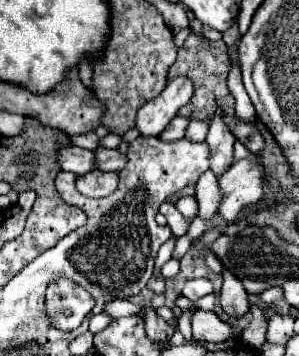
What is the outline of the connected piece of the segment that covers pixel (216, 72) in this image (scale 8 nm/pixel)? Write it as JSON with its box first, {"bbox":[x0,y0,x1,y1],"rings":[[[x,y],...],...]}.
{"bbox":[167,33,245,123],"rings":[[[191,33],[187,37],[187,41],[183,43],[183,47],[179,49],[179,55],[177,55],[177,61],[171,65],[167,78],[168,80],[175,77],[175,75],[185,75],[193,81],[195,85],[195,93],[191,97],[191,101],[179,109],[179,115],[187,117],[187,119],[199,119],[199,121],[211,121],[215,111],[221,109],[225,111],[225,121],[227,123],[245,123],[245,121],[237,121],[237,115],[233,111],[233,95],[229,93],[229,87],[227,87],[227,75],[229,75],[229,69],[231,69],[231,59],[229,59],[229,49],[223,41],[209,41],[209,43],[199,43],[197,41],[197,35]]]}

